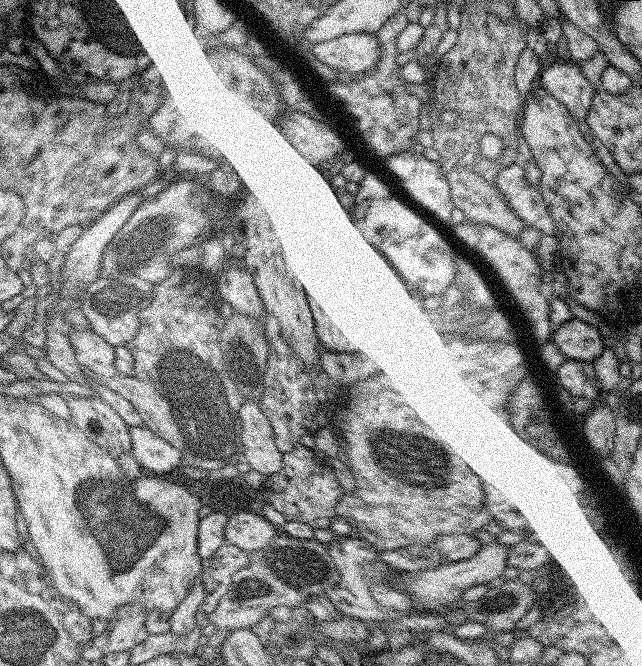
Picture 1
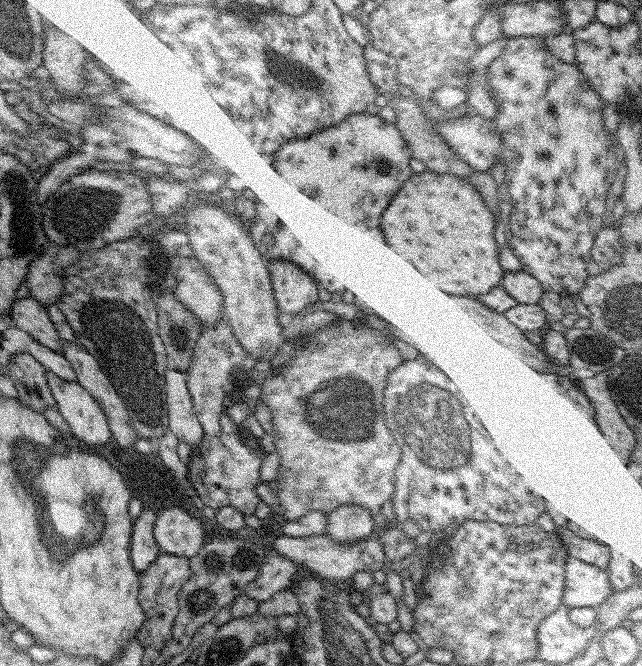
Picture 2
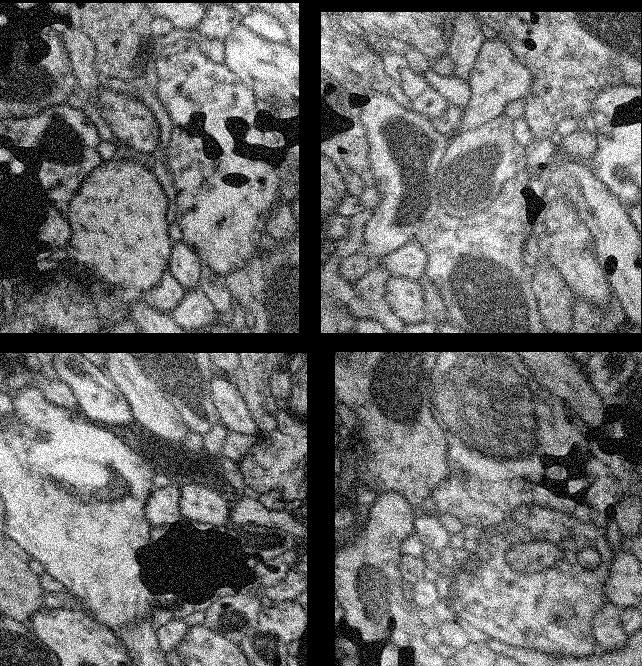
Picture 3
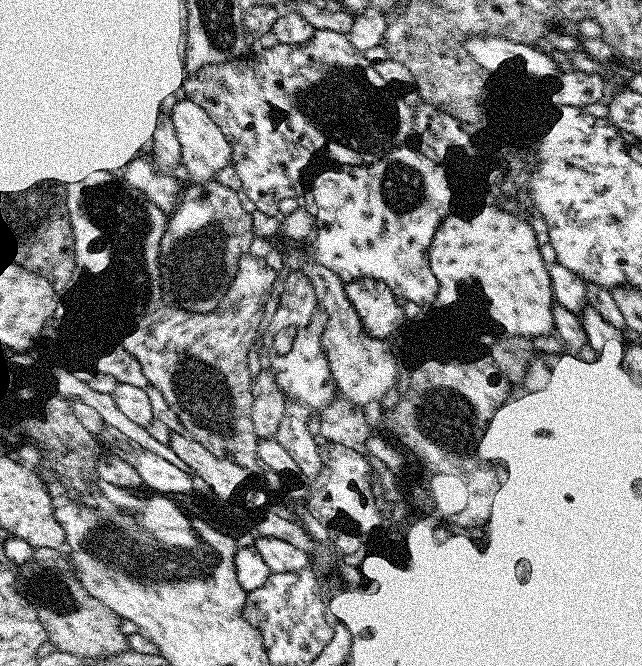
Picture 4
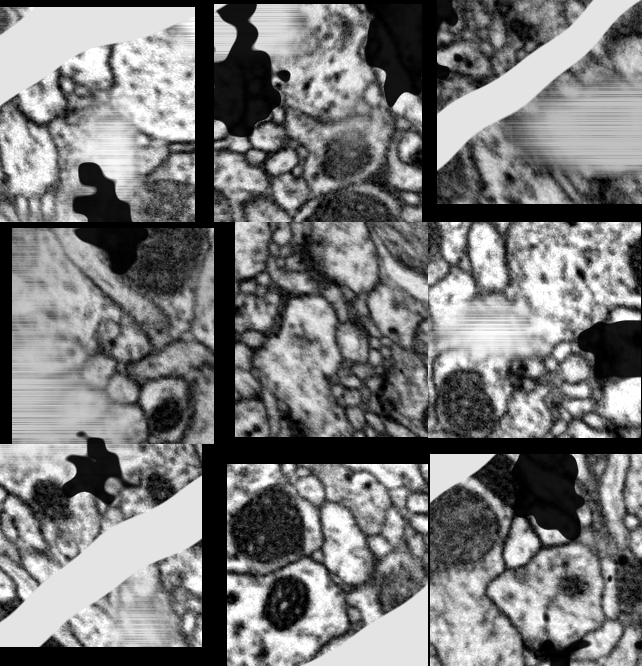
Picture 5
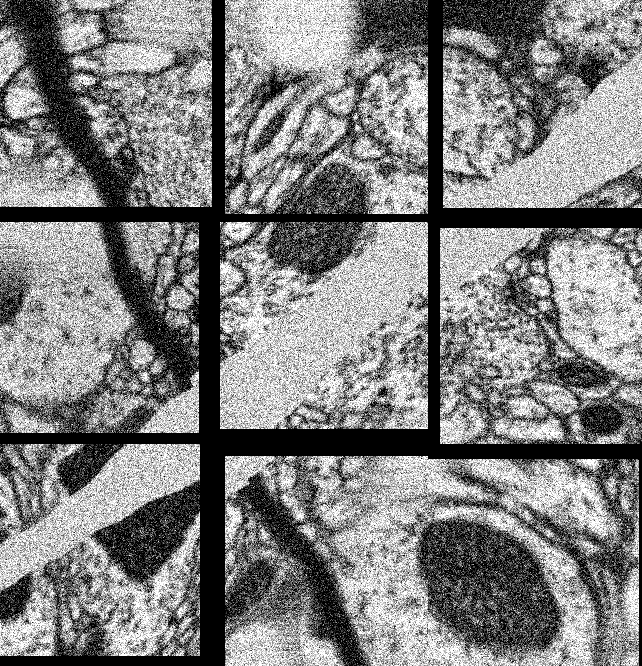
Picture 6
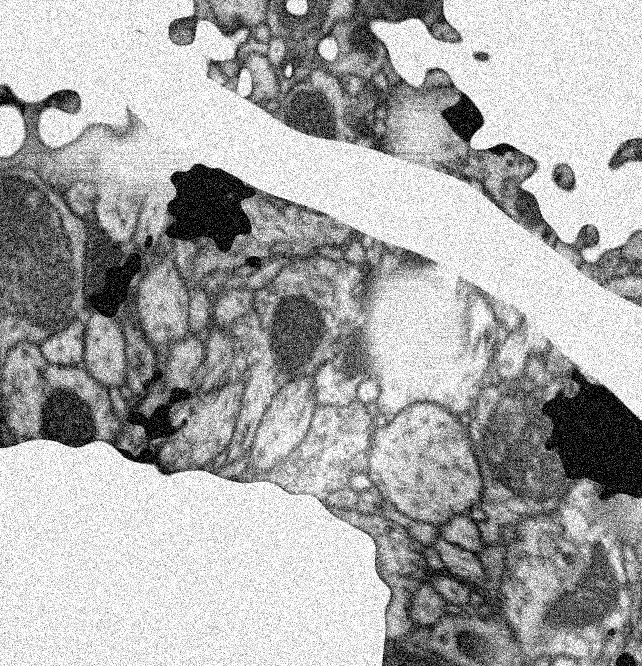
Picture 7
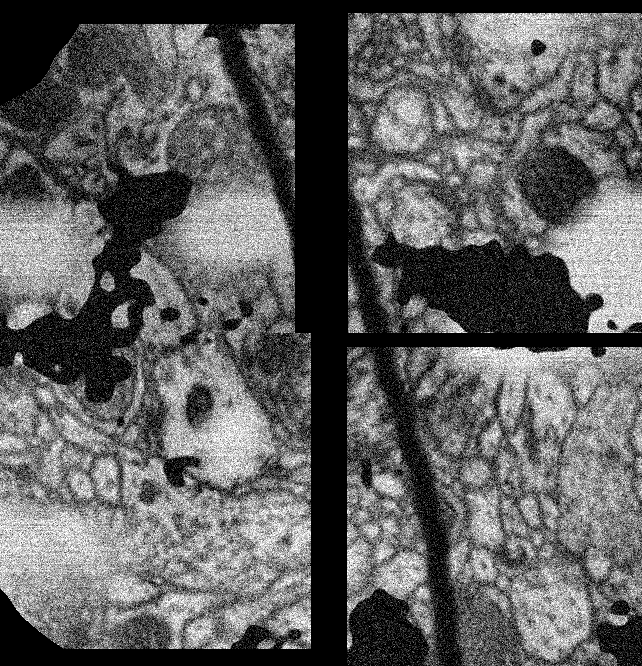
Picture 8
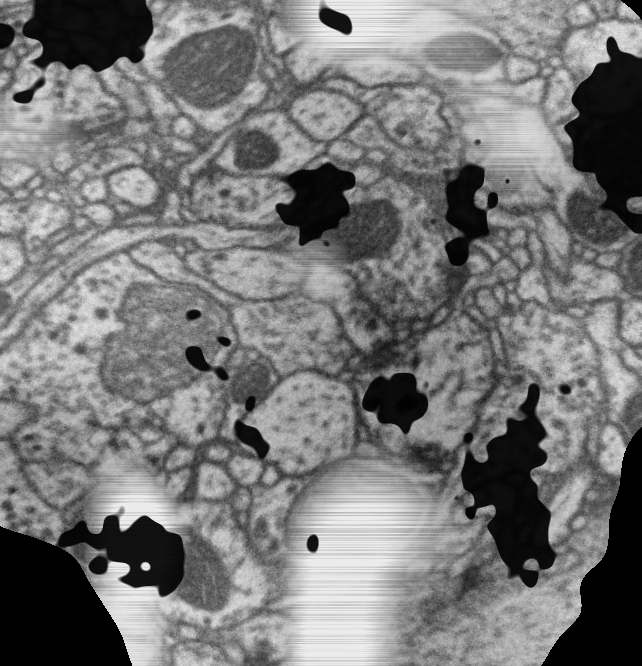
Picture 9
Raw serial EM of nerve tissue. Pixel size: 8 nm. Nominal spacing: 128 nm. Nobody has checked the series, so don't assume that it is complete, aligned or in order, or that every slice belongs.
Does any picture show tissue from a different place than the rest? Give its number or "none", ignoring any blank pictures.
6

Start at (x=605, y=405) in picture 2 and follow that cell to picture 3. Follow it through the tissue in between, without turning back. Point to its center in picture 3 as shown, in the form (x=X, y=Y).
(x=628, y=513)

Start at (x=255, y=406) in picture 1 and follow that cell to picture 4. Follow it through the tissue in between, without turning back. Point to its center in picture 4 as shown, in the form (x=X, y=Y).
(x=276, y=458)

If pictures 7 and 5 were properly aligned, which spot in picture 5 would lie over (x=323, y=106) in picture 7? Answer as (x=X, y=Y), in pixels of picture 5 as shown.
(x=463, y=391)

